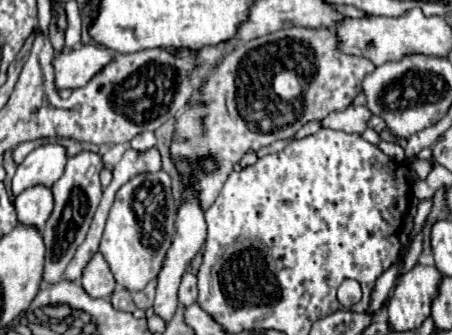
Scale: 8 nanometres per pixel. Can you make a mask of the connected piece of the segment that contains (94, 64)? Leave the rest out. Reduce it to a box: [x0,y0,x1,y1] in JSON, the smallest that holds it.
[54,44,114,88]

